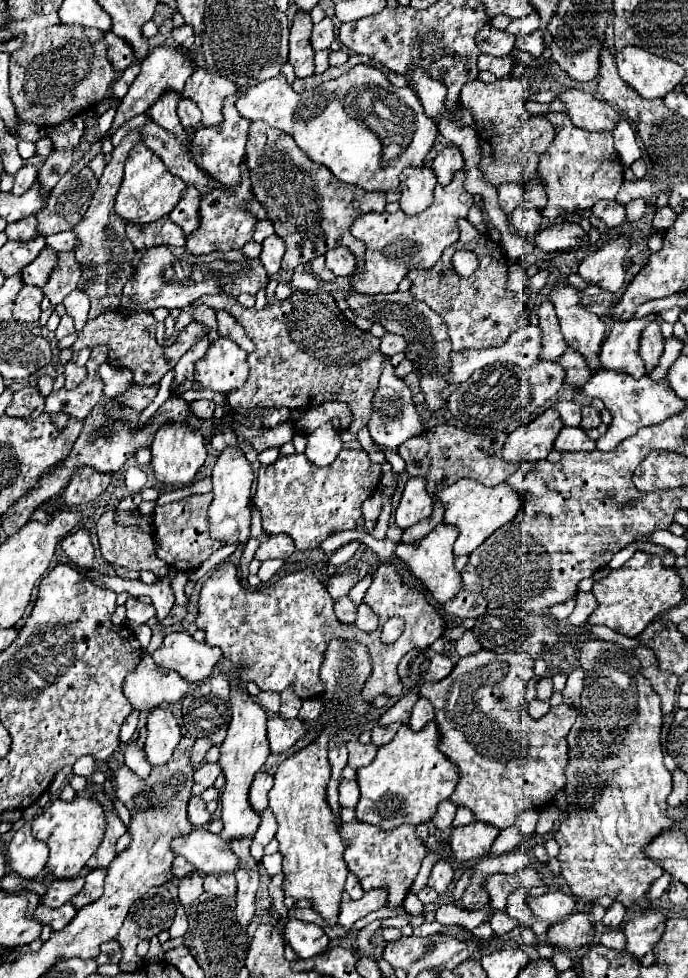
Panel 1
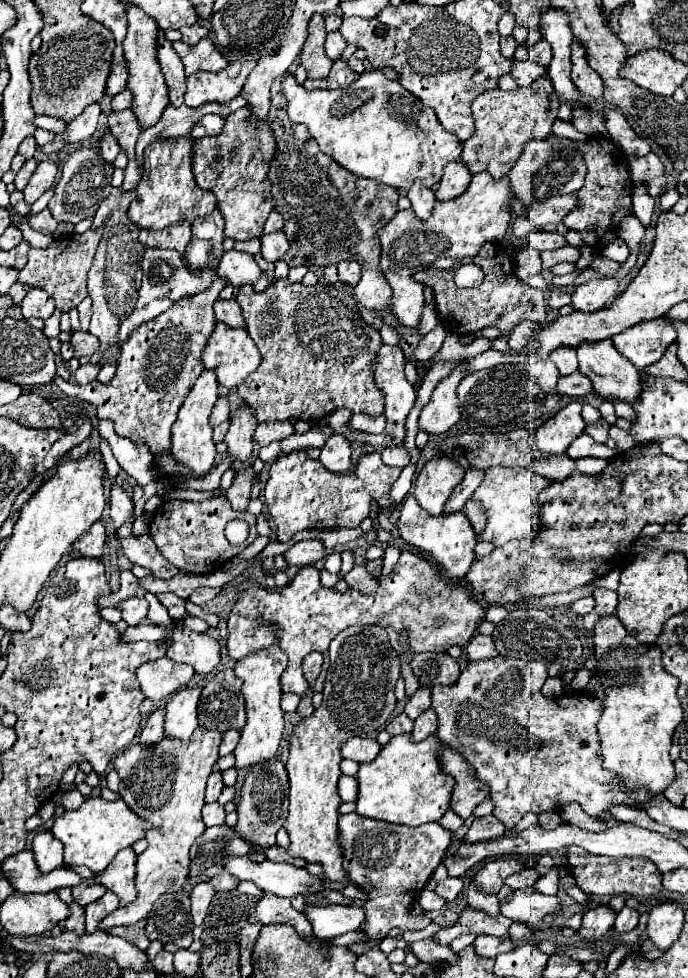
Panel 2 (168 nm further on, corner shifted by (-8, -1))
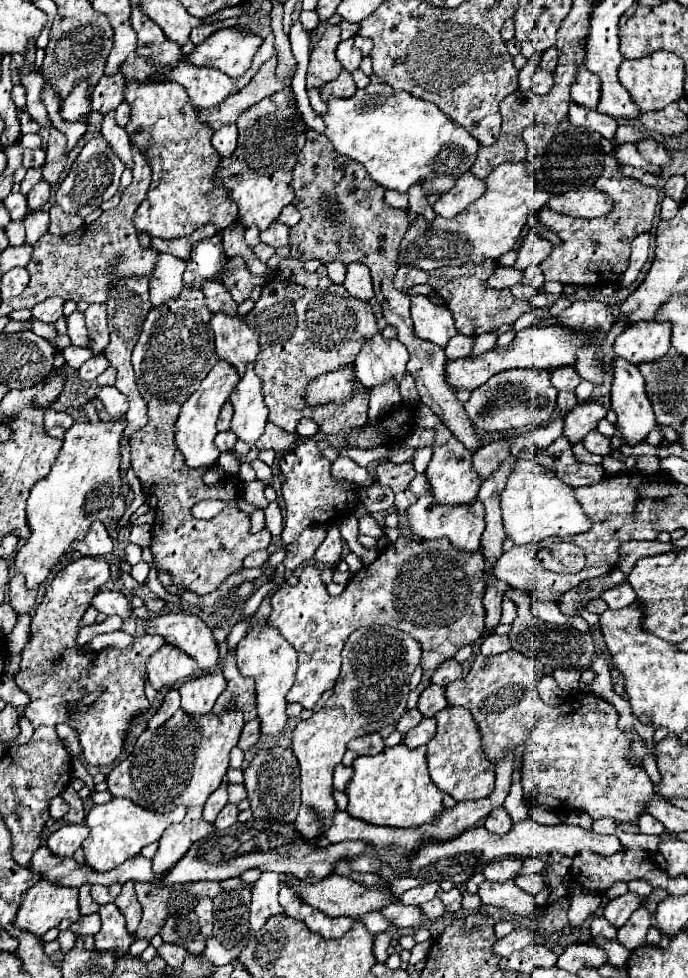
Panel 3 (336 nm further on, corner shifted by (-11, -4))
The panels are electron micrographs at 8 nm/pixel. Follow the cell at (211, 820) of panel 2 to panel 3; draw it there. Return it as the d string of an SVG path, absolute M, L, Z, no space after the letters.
M228 803L222 811L220 811L220 815L218 815L218 819L216 819L216 823L214 823L214 827L216 829L226 829L226 827L232 827L234 823L236 823L236 819L238 819L238 807L236 805L232 805L232 803Z

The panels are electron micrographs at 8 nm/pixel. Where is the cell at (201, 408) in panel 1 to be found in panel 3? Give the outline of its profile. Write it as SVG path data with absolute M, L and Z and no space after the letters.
M226 401L220 411L220 417L218 417L218 431L228 431L230 419L232 419L232 405L230 405L230 401Z

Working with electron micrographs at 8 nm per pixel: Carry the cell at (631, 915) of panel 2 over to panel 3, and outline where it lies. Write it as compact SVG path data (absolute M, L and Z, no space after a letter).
M640 907L632 913L632 917L626 921L624 927L618 929L618 943L626 949L636 949L646 943L646 931L652 925L652 915L646 907Z

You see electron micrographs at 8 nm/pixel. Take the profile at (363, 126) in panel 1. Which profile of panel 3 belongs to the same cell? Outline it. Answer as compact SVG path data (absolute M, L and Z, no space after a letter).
M370 83L366 89L358 89L350 99L332 97L328 101L328 113L322 119L326 121L324 135L332 141L340 155L362 163L368 175L384 189L396 189L400 193L408 191L410 185L420 183L428 195L444 195L454 187L454 181L458 181L462 173L472 169L480 147L476 137L472 137L466 127L460 127L448 119L434 103L418 99L406 91L396 93L386 83Z

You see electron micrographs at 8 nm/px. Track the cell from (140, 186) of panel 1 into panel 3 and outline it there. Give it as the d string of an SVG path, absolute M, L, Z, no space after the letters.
M128 83L124 99L132 111L126 133L152 167L152 183L134 215L134 227L150 237L176 239L204 225L216 225L218 229L232 225L238 219L238 207L222 185L214 185L214 173L220 165L220 157L210 143L214 129L198 121L198 109L190 105L186 91L178 83Z

